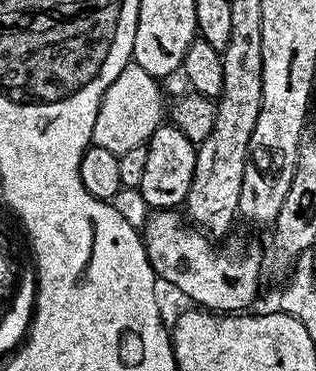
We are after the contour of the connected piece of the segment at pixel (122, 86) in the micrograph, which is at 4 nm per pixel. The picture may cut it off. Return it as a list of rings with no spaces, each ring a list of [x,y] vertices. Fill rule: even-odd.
[[[130,62],[101,98],[93,127],[93,144],[103,146],[103,150],[111,150],[117,156],[148,145],[155,130],[163,124],[161,88],[157,84],[160,84],[158,77],[147,74],[143,66]]]

